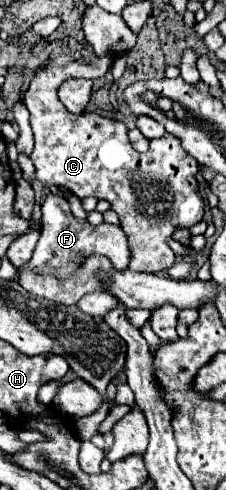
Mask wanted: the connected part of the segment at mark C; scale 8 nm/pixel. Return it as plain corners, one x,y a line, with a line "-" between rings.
63,53
55,59
45,59
37,67
25,91
25,107
31,113
31,129
35,135
31,161
43,185
65,187
79,199
97,197
109,201
129,239
133,253
129,269
145,273
163,271
175,263
175,253
165,239
169,239
177,227
191,227
203,219
205,201
195,177
199,163
171,133
153,139
145,153
137,153
129,143
125,123
97,113
73,115
57,97
57,89
67,77
90,80
103,77
111,61
113,57
97,57
87,63

